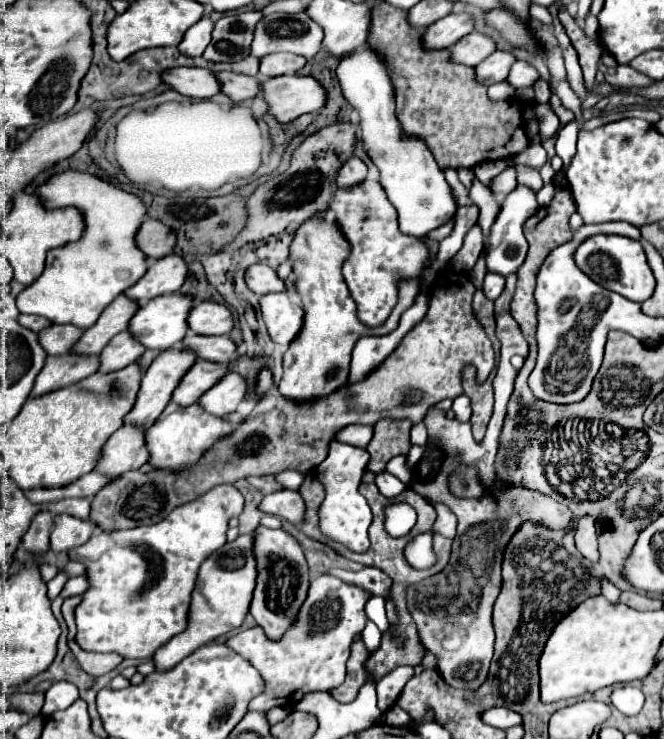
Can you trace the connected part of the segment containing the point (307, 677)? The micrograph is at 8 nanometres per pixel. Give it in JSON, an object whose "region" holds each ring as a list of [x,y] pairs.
{"region":[[[319,575],[311,581],[309,595],[301,607],[297,623],[285,633],[285,637],[281,641],[271,643],[271,639],[261,631],[261,627],[247,629],[247,631],[235,635],[233,639],[229,639],[227,645],[231,649],[235,649],[241,657],[245,657],[253,667],[257,667],[257,671],[265,679],[263,693],[257,695],[249,703],[249,709],[253,709],[253,711],[269,711],[273,707],[291,709],[303,695],[307,695],[311,691],[329,691],[333,687],[339,687],[345,681],[345,663],[347,663],[349,653],[351,653],[353,637],[359,635],[367,625],[365,603],[369,601],[369,597],[373,597],[373,595],[363,587],[345,583],[333,575]]]}

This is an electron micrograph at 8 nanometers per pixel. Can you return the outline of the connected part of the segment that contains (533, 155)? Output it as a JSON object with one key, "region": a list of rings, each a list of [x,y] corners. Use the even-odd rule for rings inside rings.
{"region":[[[527,149],[527,151],[523,151],[521,155],[515,157],[515,163],[517,165],[529,165],[529,167],[541,169],[541,165],[545,163],[545,159],[547,159],[545,149]]]}

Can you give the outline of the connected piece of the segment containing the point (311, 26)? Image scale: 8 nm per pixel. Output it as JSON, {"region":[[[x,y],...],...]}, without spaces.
{"region":[[[271,13],[257,25],[251,55],[263,57],[277,51],[315,57],[323,49],[323,29],[307,13]]]}

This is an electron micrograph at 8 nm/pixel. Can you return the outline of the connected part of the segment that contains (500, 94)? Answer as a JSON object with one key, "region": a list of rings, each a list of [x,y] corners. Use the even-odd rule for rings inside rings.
{"region":[[[505,79],[505,81],[501,81],[501,83],[497,83],[497,85],[491,85],[489,87],[489,97],[491,99],[511,99],[513,97],[513,93],[515,93],[515,87]]]}

